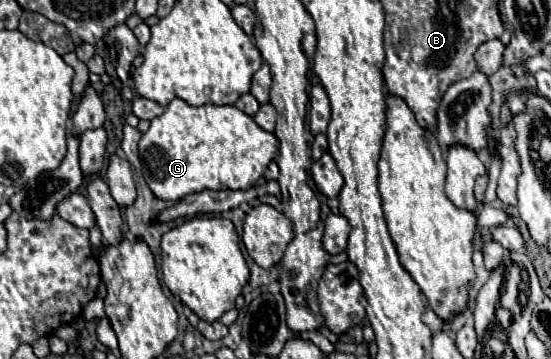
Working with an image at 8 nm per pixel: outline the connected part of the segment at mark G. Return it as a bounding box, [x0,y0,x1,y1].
[139,98,277,202]

